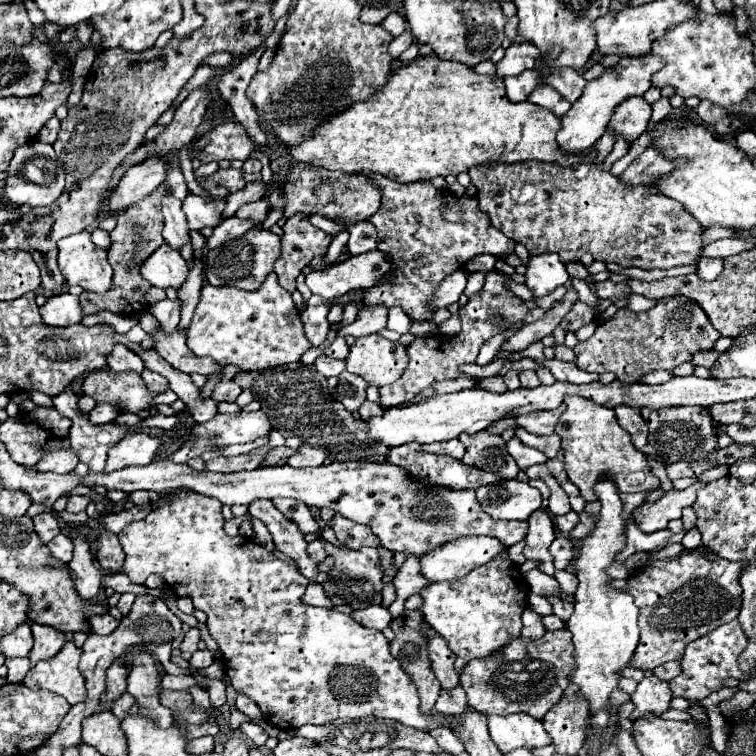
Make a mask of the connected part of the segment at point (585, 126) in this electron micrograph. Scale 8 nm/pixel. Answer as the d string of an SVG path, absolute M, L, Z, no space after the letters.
M652 54L632 56L632 58L622 58L616 66L608 68L604 74L590 80L586 84L580 100L574 102L572 108L562 118L562 128L558 132L560 148L566 150L566 152L578 152L578 150L592 148L598 142L598 138L606 132L606 124L610 122L610 116L612 116L614 108L620 102L624 102L632 96L642 96L646 90L650 90L652 76L660 68L664 68L664 60L660 60L660 56L652 56Z

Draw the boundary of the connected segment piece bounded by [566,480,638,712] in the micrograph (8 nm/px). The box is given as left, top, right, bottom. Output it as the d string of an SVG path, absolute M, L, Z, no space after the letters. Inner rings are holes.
M600 480L596 484L596 494L602 504L600 520L596 530L582 540L578 558L574 560L574 572L580 580L576 590L576 604L574 614L566 622L566 628L572 632L574 642L574 658L576 658L576 672L570 676L570 682L576 684L578 696L590 702L590 712L600 708L608 708L608 696L612 690L618 688L618 680L622 678L618 670L624 670L634 656L638 646L638 606L634 598L622 590L608 586L606 568L614 562L614 556L624 548L624 518L622 516L622 502L618 496L616 486L610 480Z

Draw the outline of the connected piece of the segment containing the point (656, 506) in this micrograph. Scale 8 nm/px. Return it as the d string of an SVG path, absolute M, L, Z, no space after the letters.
M696 480L692 486L684 488L684 490L670 490L664 492L662 498L658 502L646 502L642 506L638 506L632 512L632 518L636 520L636 524L644 530L644 532L656 532L656 530L664 530L666 524L674 518L682 516L682 510L686 506L692 506L696 500L696 492L704 488L704 482Z

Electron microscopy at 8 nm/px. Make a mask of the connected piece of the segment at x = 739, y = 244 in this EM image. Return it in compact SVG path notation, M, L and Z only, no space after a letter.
M725 238L705 246L702 250L701 257L719 257L725 259L728 256L751 250L754 247L755 245L748 241Z

